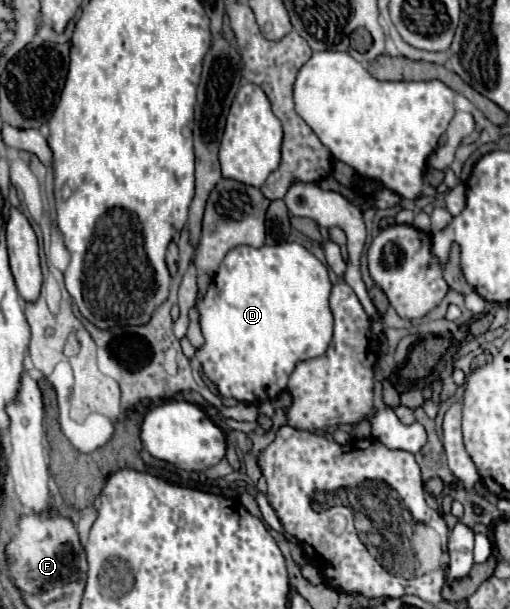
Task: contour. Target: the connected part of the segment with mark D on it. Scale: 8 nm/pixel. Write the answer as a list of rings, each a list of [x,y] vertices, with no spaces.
[[[286,242],[262,248],[232,248],[222,260],[206,296],[198,302],[204,344],[196,350],[194,358],[202,364],[204,374],[216,384],[220,396],[248,404],[276,400],[278,394],[286,390],[286,382],[298,362],[322,356],[332,342],[332,312],[328,308],[330,290],[332,282],[328,268],[302,244]]]

